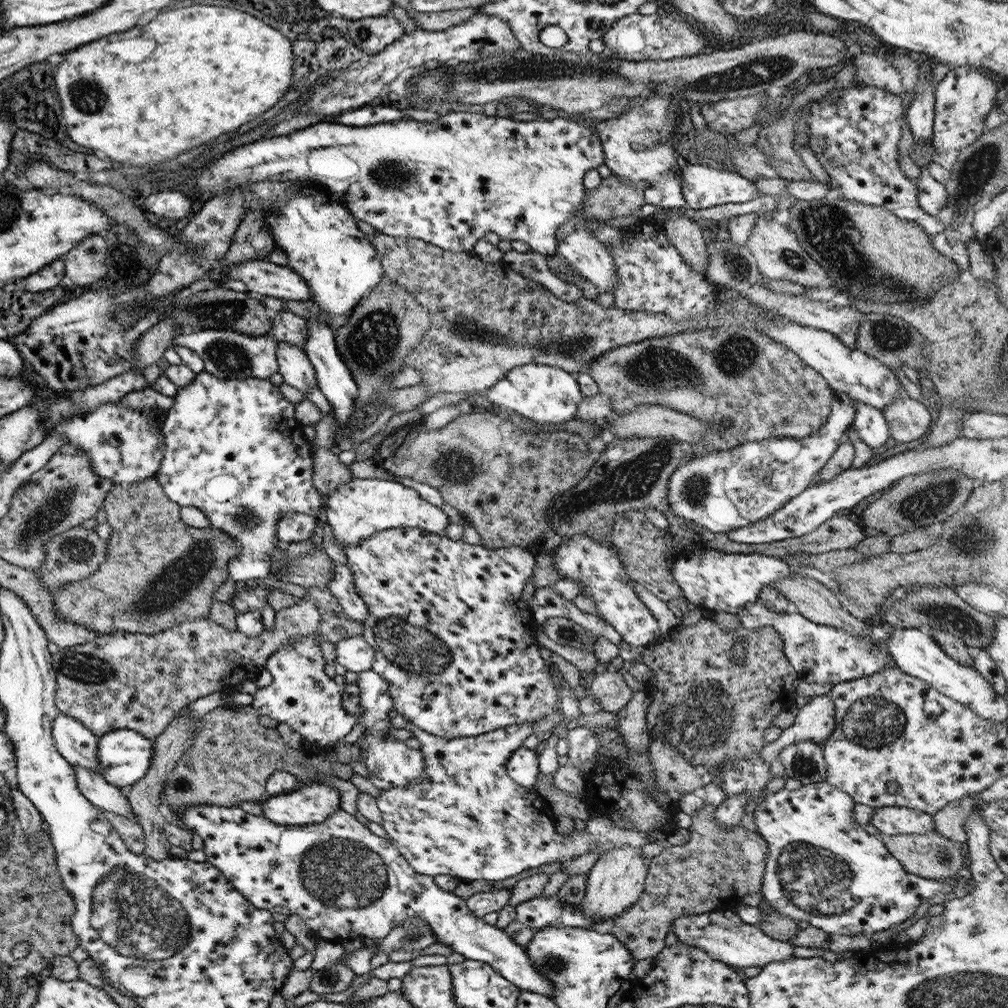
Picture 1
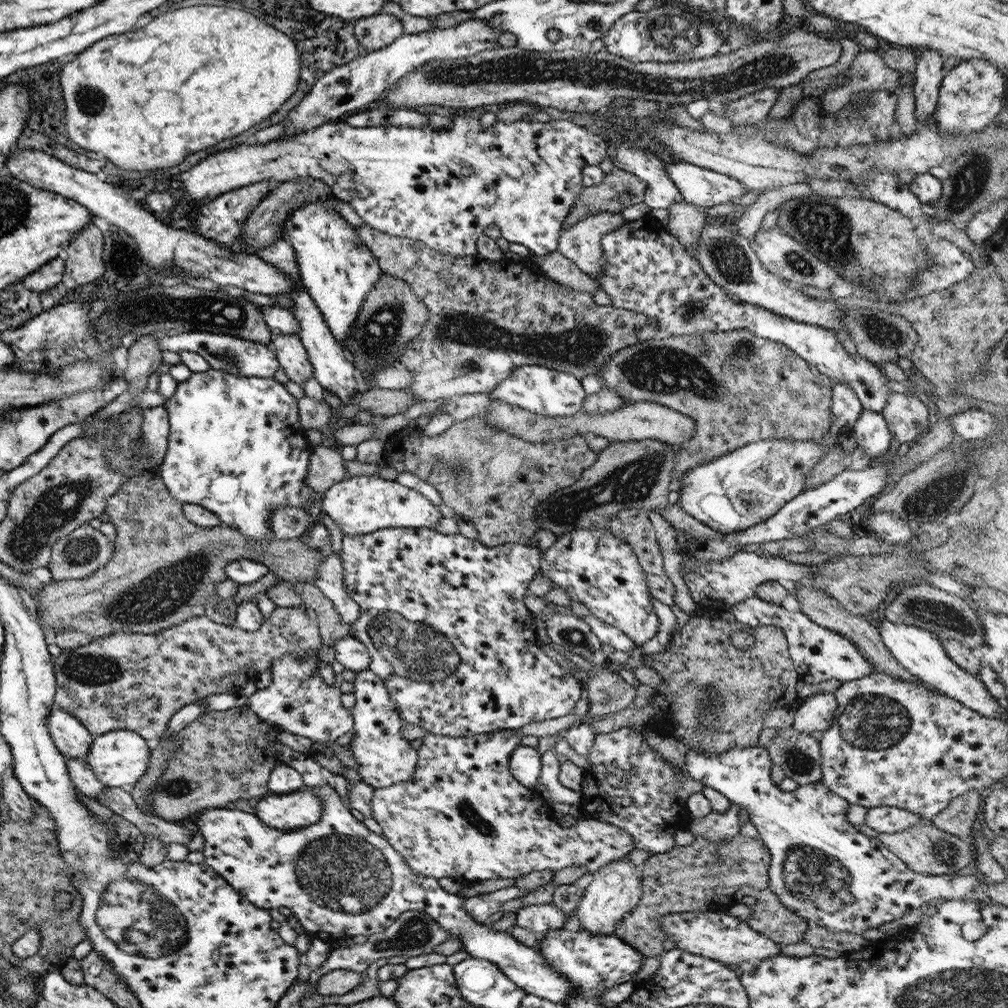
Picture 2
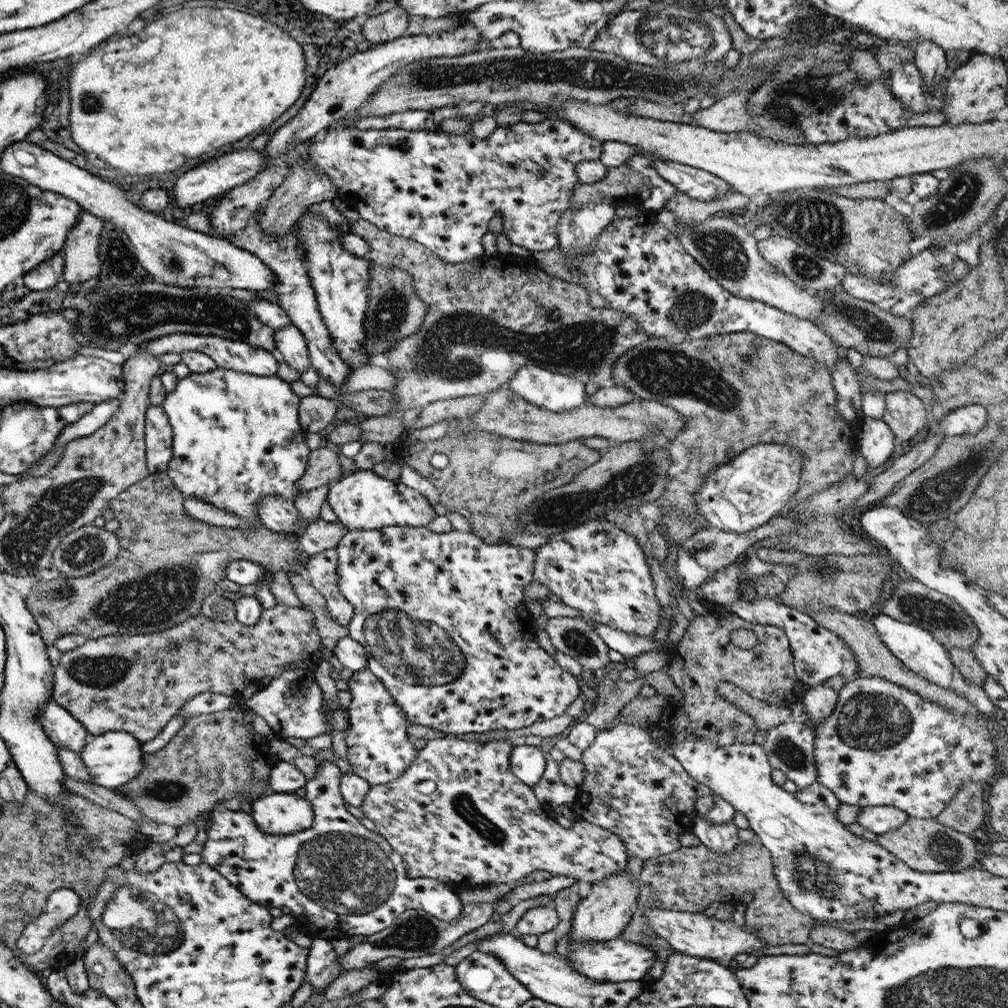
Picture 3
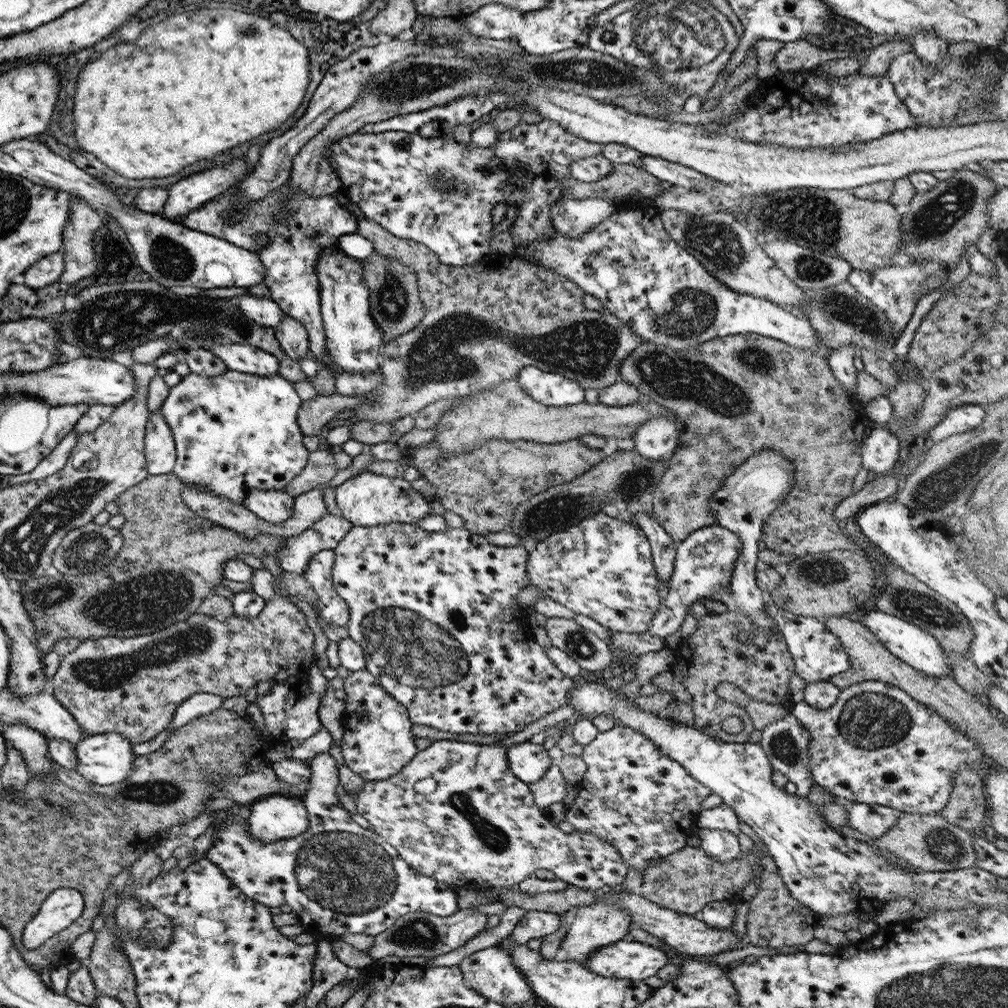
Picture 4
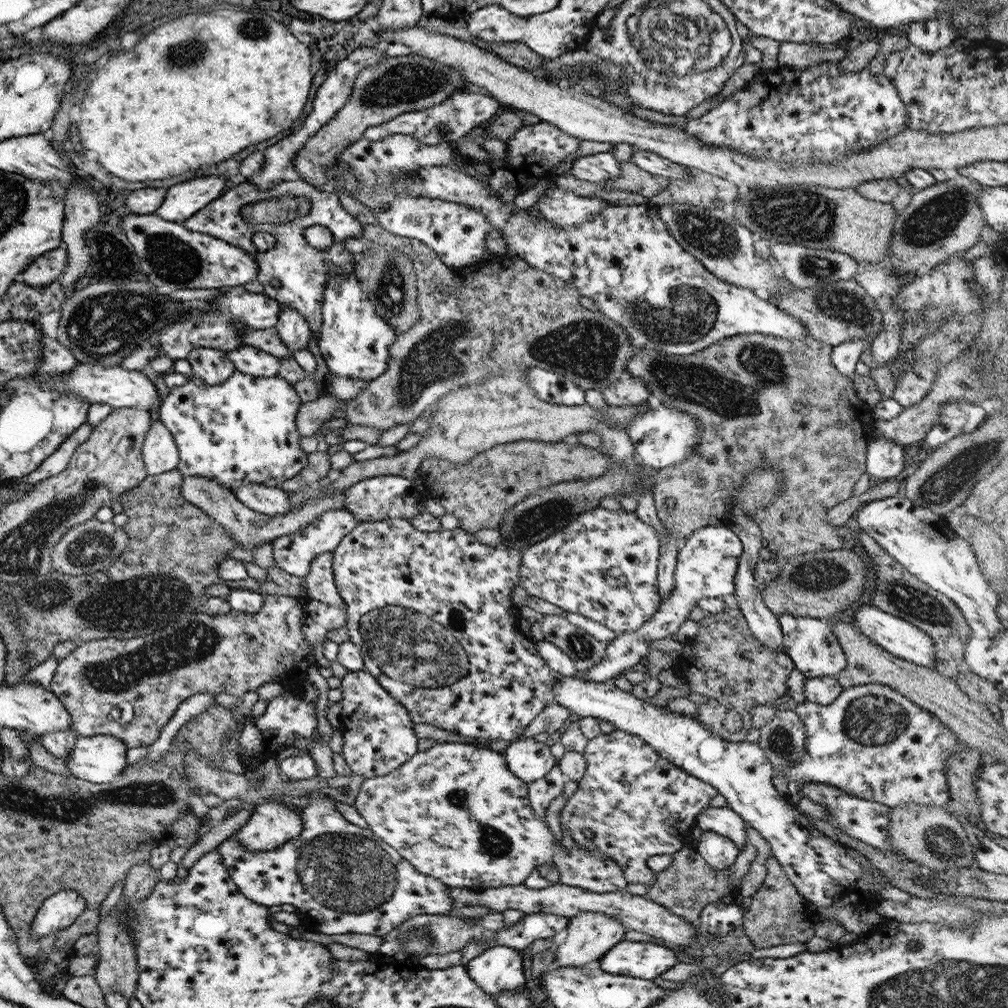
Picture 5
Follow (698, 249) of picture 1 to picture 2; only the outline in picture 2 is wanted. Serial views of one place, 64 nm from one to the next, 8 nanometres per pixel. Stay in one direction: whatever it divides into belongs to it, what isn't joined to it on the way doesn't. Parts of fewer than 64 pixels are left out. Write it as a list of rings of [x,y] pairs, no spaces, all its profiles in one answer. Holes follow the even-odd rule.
[[[681,199],[667,207],[668,218],[666,230],[673,234],[682,248],[686,248],[692,256],[692,250],[699,240],[702,226],[705,224],[705,210],[708,207],[691,205]]]

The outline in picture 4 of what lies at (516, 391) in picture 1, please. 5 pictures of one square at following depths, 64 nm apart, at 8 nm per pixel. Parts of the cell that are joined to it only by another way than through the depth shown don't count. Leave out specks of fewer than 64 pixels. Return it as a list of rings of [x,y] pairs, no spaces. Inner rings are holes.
[[[519,367],[516,380],[535,402],[555,407],[581,407],[584,390],[573,380],[535,367]]]

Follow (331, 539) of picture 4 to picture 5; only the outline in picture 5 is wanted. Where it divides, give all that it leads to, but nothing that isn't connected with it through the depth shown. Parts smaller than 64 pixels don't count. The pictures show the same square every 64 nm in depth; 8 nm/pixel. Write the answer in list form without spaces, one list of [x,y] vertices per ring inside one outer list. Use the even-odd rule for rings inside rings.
[[[329,509],[323,511],[321,515],[317,515],[310,523],[303,525],[297,531],[291,531],[274,538],[272,543],[272,557],[275,564],[283,569],[287,574],[303,577],[309,570],[309,564],[313,558],[317,558],[319,554],[332,552],[343,538],[356,524],[359,524],[359,519],[355,519],[347,509]]]

